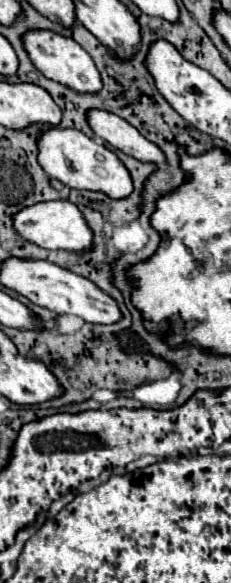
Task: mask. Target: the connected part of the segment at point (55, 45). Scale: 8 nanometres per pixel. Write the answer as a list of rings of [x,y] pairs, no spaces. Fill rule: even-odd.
[[[28,30],[24,32],[24,50],[28,50],[28,56],[32,64],[50,80],[56,80],[60,84],[66,84],[74,88],[76,92],[98,92],[102,88],[100,74],[88,56],[88,52],[72,38],[66,38],[54,30]]]

